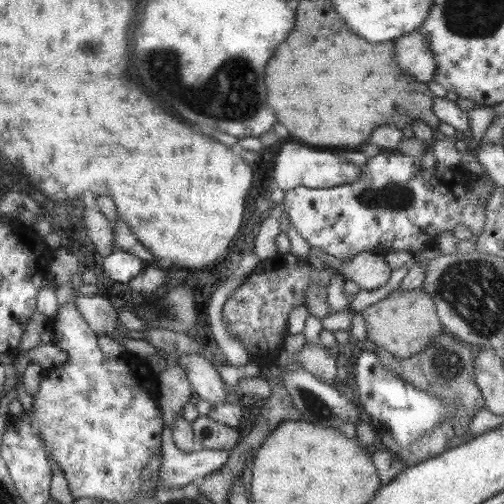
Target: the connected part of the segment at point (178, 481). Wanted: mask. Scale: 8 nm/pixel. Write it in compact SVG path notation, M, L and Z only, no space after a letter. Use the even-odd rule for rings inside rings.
M163 425L156 486L180 488L189 482L202 480L206 474L219 470L227 460L228 454L228 450L211 450L200 447L196 447L191 452L181 452L173 442L172 430Z

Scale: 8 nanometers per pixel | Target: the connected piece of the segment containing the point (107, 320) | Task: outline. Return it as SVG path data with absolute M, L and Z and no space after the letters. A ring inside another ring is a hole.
M78 294L75 297L74 305L76 311L79 312L80 318L97 335L111 334L115 326L123 328L117 320L115 309L102 296Z

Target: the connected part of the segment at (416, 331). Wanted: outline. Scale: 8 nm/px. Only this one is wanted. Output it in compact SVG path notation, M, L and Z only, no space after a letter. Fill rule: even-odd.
M419 289L409 291L394 290L381 299L358 312L363 318L366 338L377 347L387 350L401 359L410 358L425 350L435 333L445 331L437 318L434 302Z

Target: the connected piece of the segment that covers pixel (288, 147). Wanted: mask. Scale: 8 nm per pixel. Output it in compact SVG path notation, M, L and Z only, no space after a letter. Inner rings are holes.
M281 144L275 162L273 164L273 180L282 191L288 191L296 186L303 185L305 188L331 188L339 183L353 182L359 174L359 167L344 161L339 156L333 156L329 152L317 152L309 150L299 144Z

